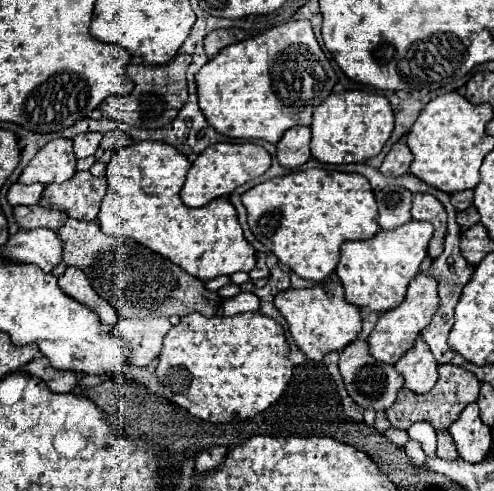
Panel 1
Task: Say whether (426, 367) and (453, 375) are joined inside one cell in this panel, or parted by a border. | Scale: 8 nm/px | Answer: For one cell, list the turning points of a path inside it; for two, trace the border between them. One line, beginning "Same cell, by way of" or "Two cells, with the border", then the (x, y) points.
Two cells, with the border (404, 386), (408, 387), (412, 392), (430, 392), (438, 381), (439, 365)

